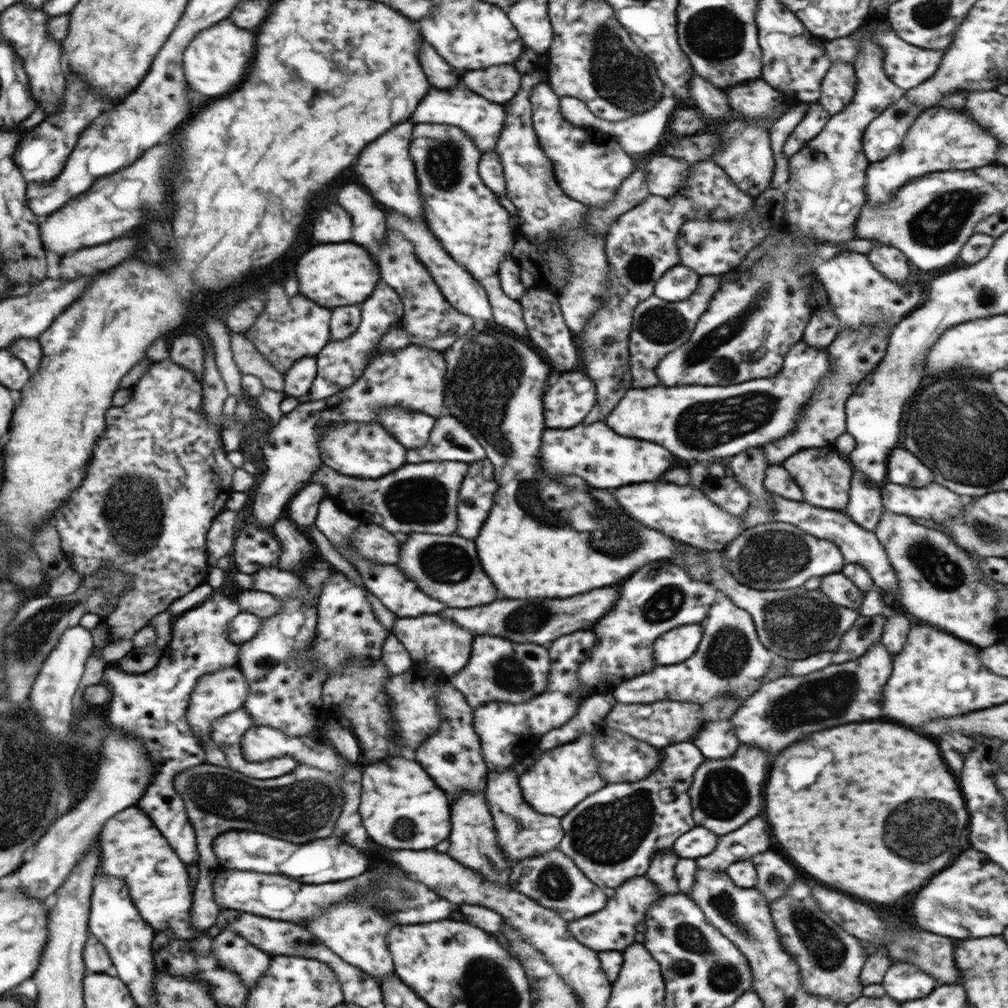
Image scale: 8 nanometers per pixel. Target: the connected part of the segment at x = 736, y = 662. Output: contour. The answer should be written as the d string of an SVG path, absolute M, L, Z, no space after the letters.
M717 590L718 598L702 622L704 632L698 650L678 664L654 667L648 673L620 682L612 692L618 703L649 703L674 698L706 704L718 696L734 698L736 709L749 700L763 684L764 674L774 659L757 635L752 615L738 608L730 596Z

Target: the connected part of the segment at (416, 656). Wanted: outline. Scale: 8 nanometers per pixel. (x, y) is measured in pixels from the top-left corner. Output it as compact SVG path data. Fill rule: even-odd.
M438 614L398 617L394 621L394 628L390 631L408 650L410 657L414 659L416 664L422 667L424 671L438 668L442 671L443 679L446 680L450 680L452 675L456 675L468 663L475 637L470 631L460 628L452 620L446 620L446 617Z

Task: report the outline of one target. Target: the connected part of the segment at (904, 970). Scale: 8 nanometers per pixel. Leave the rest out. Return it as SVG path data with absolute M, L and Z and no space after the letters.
M898 961L890 965L881 982L887 996L900 1004L927 996L937 980L920 967Z

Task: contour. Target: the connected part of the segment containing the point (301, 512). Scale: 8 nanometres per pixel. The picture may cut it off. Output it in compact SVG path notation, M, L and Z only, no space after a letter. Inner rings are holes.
M308 483L302 492L294 495L290 500L287 509L290 510L290 516L296 524L314 524L316 512L320 508L320 502L324 498L330 499L328 487L324 484ZM308 510L308 518L306 518Z

